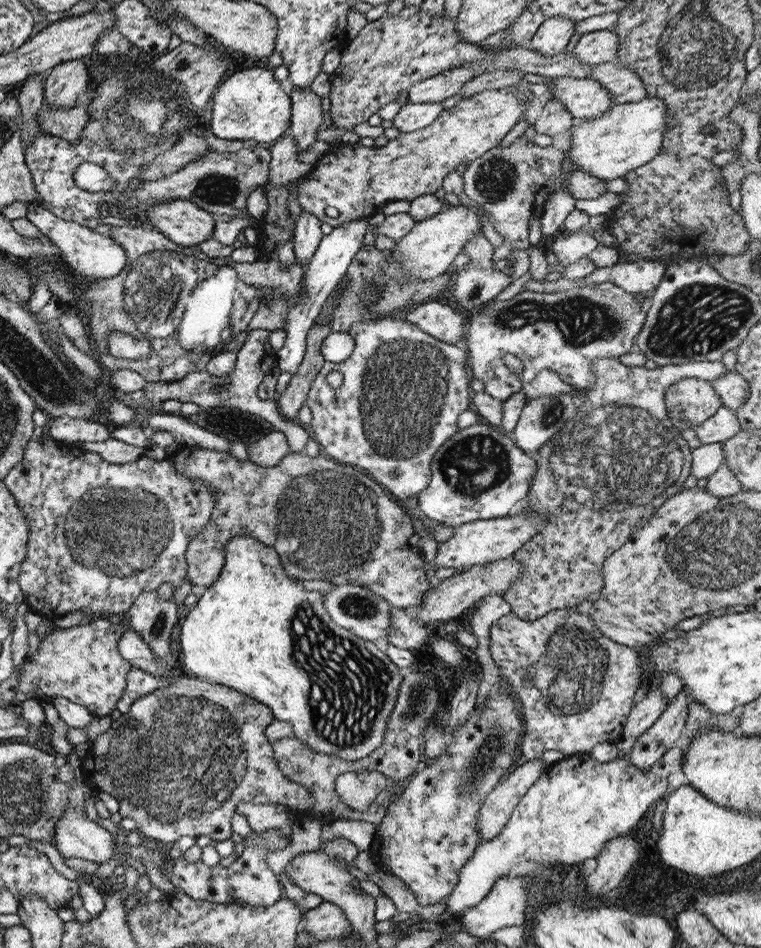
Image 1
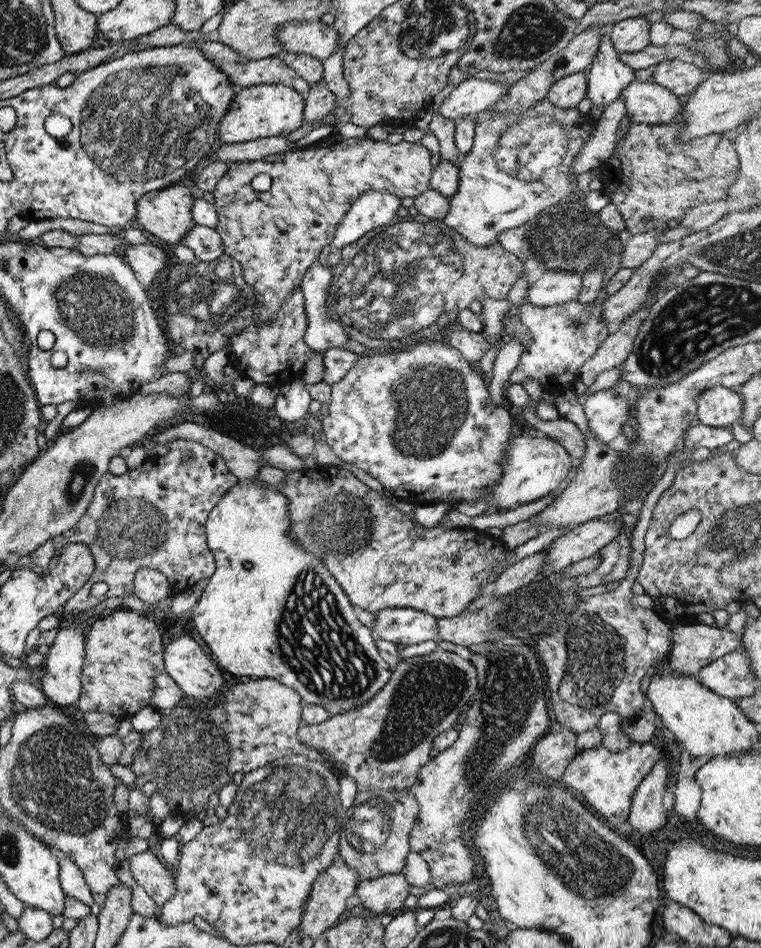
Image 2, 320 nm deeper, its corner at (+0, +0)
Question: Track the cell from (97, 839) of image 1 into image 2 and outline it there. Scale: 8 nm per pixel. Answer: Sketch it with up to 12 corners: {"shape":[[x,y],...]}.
{"shape":[[155,852],[125,860],[155,904],[176,891],[173,870]]}

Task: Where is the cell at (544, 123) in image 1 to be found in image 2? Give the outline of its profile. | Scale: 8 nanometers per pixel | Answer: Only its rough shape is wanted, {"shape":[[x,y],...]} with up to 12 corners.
{"shape":[[583,72],[548,88],[547,100],[561,110],[576,108],[586,96]]}

